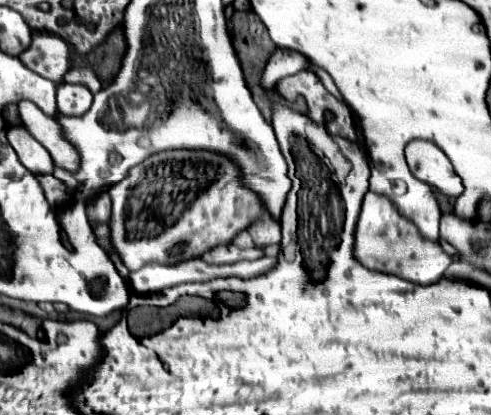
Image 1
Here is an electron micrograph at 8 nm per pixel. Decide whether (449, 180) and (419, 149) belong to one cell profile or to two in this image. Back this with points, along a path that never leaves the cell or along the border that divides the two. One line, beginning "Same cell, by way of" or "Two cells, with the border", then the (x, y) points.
Same cell, by way of (432, 167)

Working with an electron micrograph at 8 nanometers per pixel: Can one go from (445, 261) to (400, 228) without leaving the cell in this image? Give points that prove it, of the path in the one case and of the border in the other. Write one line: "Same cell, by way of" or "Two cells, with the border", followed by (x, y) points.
Same cell, by way of (419, 250)

